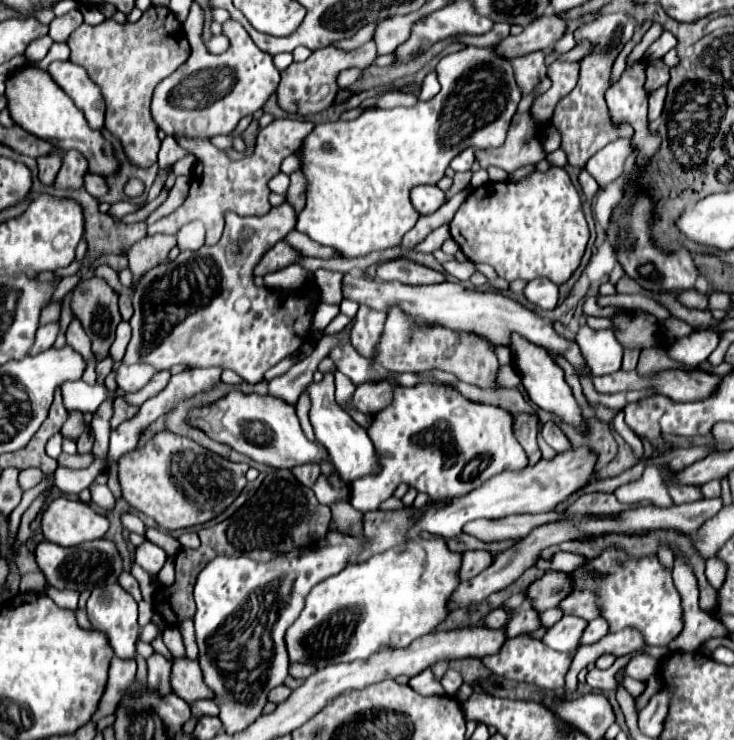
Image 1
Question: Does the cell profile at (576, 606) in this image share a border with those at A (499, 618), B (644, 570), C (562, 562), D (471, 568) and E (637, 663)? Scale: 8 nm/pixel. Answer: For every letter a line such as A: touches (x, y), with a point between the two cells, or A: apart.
A: apart
B: touches (594, 598)
C: apart
D: apart
E: apart

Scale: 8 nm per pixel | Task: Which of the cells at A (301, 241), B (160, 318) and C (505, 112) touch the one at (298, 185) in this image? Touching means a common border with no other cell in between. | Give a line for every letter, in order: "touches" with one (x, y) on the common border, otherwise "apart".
A: apart
B: touches (292, 204)
C: touches (306, 189)

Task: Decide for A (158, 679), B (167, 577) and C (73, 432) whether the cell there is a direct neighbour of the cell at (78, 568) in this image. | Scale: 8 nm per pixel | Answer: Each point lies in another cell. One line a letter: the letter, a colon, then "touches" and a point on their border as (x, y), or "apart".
A: apart
B: apart
C: apart

